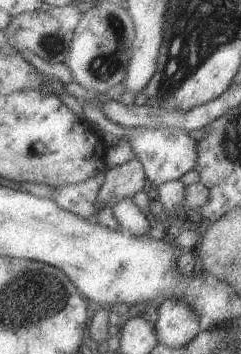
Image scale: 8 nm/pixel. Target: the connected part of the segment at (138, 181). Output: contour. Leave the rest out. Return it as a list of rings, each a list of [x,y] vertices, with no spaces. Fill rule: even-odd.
[[[131,158],[129,162],[122,164],[118,169],[115,179],[116,204],[125,198],[132,198],[134,194],[144,190],[146,170],[139,158]]]

